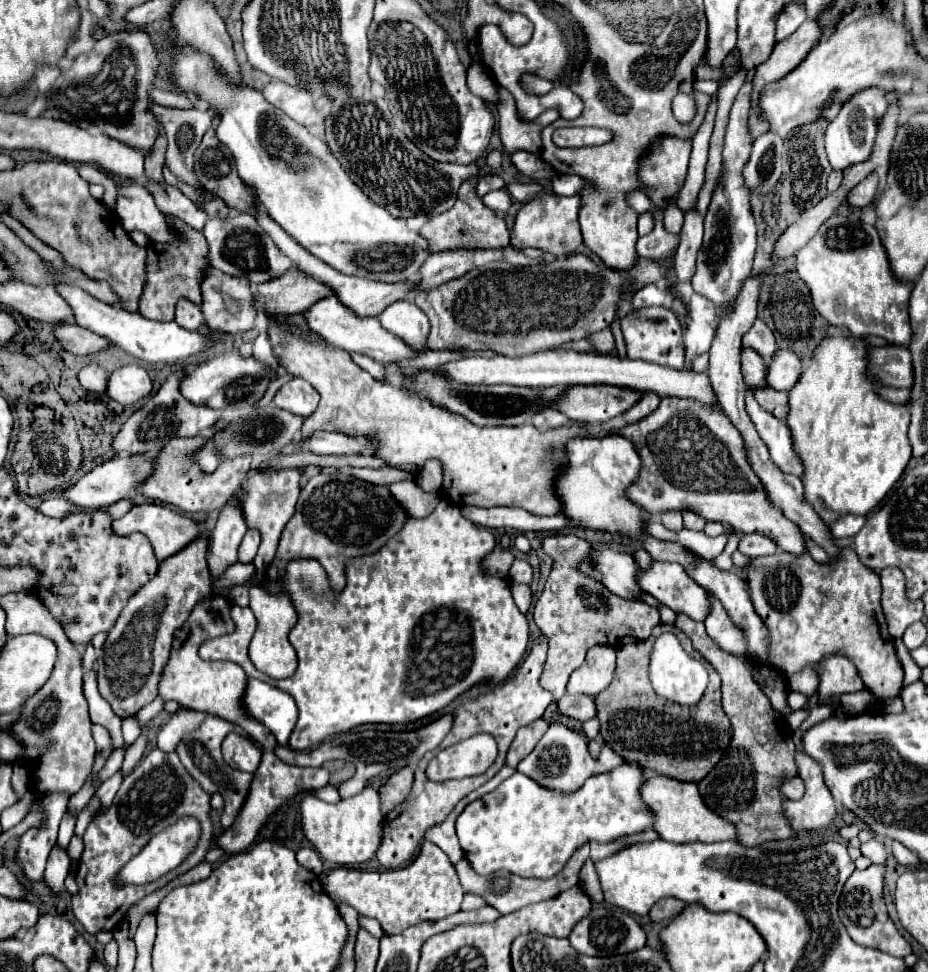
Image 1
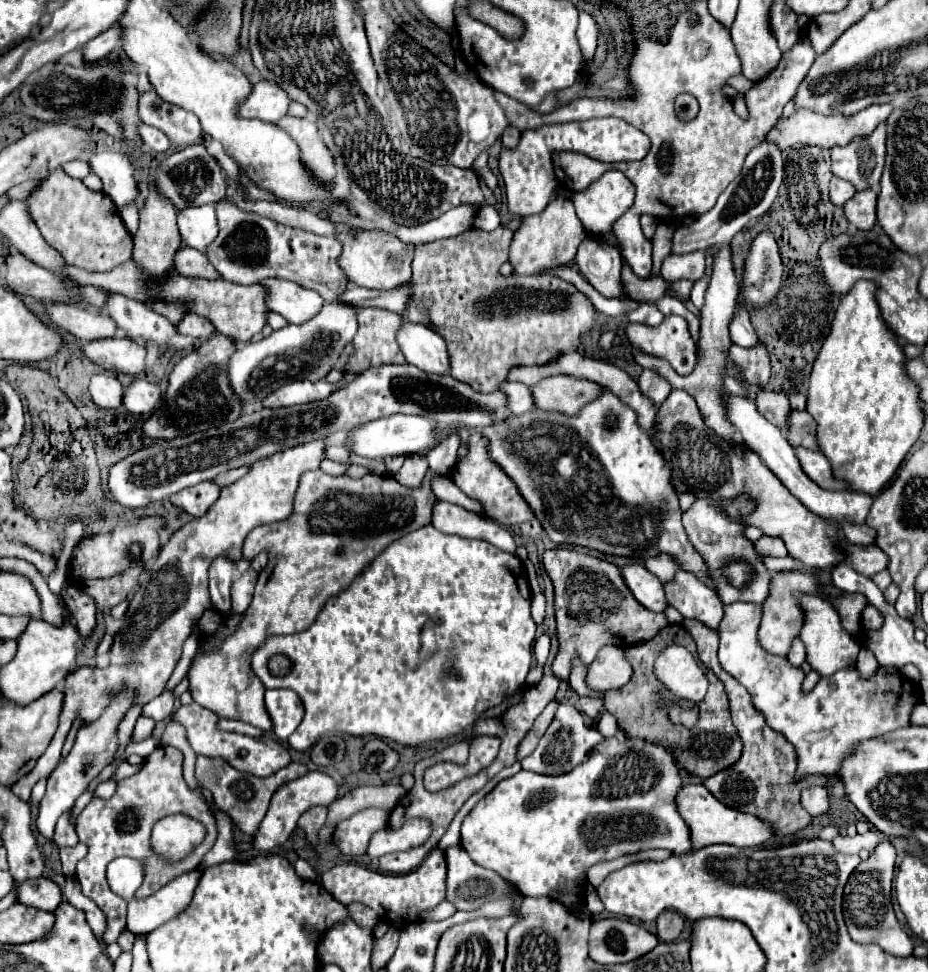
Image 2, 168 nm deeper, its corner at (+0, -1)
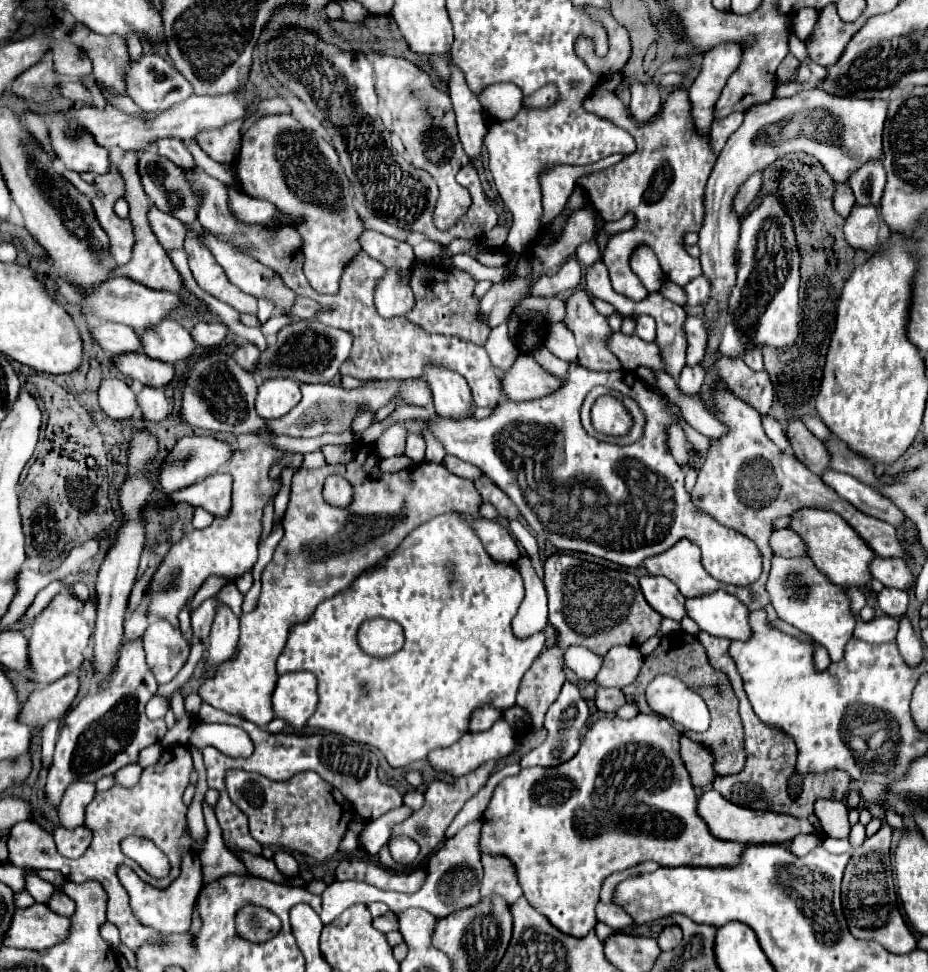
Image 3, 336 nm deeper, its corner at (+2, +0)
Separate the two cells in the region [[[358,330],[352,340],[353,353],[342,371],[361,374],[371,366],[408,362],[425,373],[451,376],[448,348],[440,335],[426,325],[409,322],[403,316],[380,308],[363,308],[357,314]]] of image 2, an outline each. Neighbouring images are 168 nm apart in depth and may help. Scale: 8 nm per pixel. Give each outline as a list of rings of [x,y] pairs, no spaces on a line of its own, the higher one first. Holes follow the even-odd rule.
[[[363,308],[357,314],[358,330],[352,340],[353,353],[348,357],[342,371],[347,373],[361,374],[371,366],[380,364],[403,364],[405,358],[399,348],[396,334],[405,322],[405,318],[390,310],[380,308]]]
[[[405,322],[396,339],[405,362],[425,373],[451,376],[448,348],[440,335],[426,325]]]

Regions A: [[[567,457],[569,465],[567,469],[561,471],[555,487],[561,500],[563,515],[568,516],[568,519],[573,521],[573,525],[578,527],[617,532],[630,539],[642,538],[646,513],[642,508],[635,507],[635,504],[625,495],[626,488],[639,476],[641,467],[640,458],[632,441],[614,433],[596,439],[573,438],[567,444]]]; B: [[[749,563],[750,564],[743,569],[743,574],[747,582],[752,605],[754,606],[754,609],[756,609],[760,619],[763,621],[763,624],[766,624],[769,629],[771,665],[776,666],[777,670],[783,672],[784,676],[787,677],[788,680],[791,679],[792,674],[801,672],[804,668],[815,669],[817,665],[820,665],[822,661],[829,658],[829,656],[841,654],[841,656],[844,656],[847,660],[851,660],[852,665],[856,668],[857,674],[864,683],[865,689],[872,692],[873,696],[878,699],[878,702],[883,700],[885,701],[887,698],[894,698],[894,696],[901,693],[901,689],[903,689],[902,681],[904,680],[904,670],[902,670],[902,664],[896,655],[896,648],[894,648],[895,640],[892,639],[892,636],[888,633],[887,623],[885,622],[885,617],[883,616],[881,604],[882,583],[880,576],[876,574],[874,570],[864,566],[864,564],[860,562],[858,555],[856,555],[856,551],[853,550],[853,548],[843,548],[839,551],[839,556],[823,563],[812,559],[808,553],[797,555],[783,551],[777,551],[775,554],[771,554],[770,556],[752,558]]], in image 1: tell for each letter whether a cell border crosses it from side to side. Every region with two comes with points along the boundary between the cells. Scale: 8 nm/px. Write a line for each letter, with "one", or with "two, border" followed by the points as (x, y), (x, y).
A: one
B: one

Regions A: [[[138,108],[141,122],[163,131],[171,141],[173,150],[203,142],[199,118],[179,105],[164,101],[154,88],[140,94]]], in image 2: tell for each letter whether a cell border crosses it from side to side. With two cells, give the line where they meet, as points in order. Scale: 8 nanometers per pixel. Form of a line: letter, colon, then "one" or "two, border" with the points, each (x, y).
A: one

